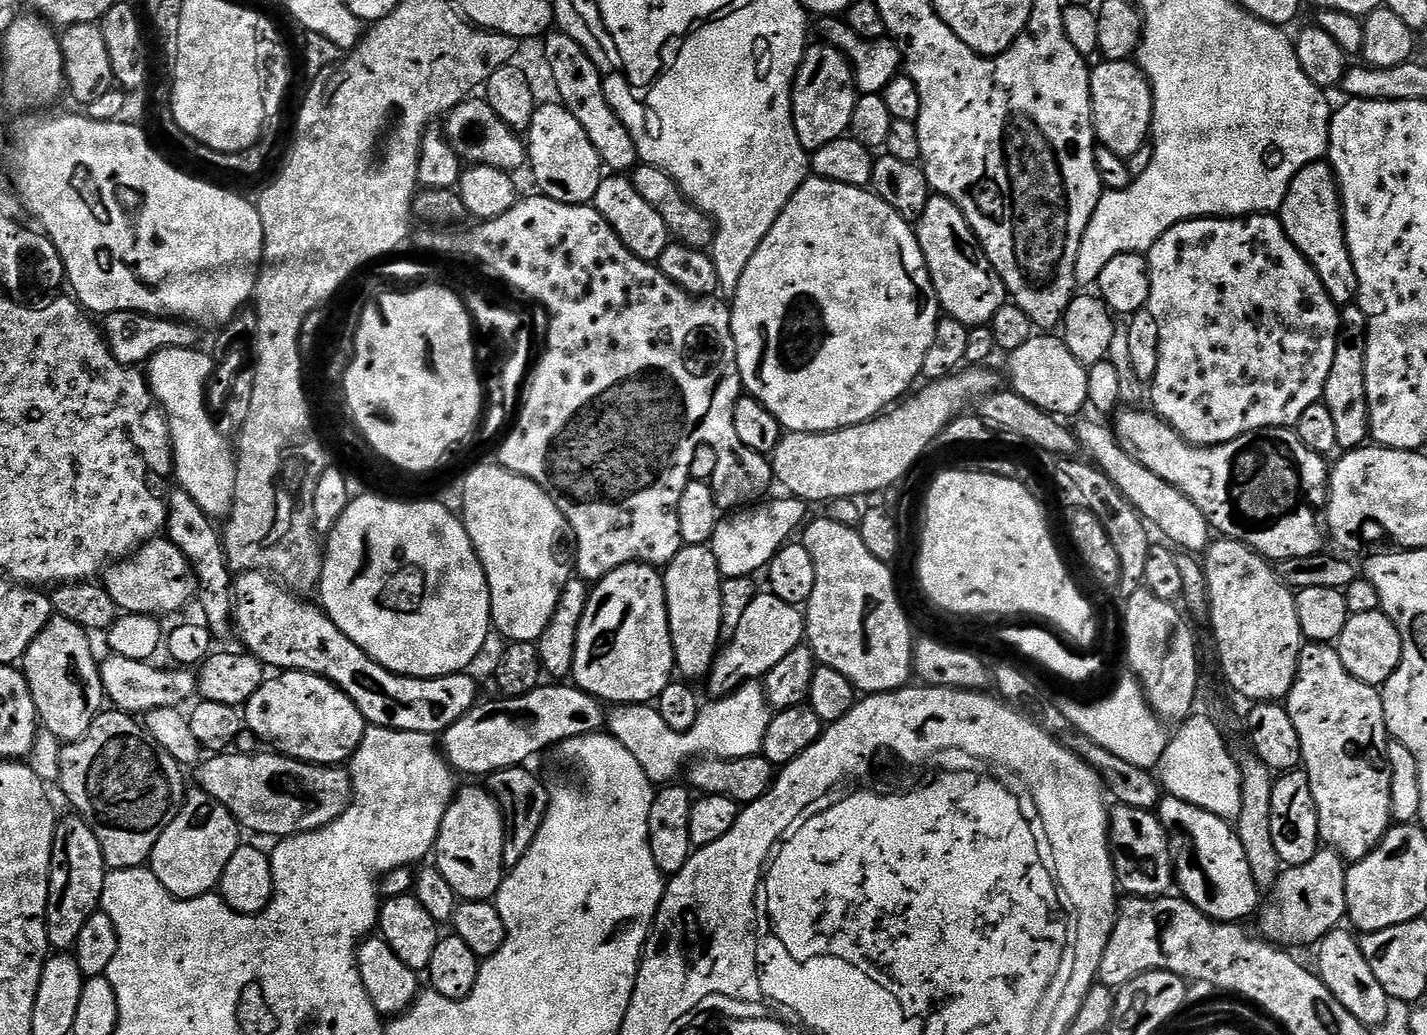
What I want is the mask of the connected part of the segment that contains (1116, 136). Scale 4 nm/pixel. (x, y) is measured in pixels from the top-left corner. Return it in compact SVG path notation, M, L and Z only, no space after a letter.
M1101 59L1100 65L1091 69L1092 77L1090 78L1090 94L1092 95L1092 125L1096 131L1096 138L1099 147L1106 150L1114 150L1114 154L1123 156L1125 158L1132 158L1132 155L1139 150L1140 147L1145 147L1146 141L1149 139L1152 131L1152 85L1148 82L1148 77L1145 76L1144 71L1140 68L1139 63L1133 62L1131 59L1127 60L1106 60Z

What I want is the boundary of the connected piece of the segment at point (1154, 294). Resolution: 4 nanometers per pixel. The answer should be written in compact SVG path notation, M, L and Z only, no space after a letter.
M1253 214L1247 218L1197 218L1195 220L1183 220L1181 224L1176 224L1170 230L1166 230L1166 234L1162 234L1162 238L1158 238L1158 242L1154 242L1154 246L1146 255L1148 257L1148 269L1150 270L1150 298L1148 299L1146 311L1154 314L1154 319L1158 322L1159 331L1158 368L1150 381L1150 400L1152 396L1153 404L1151 404L1151 407L1154 409L1156 415L1159 416L1161 420L1166 421L1182 439L1188 441L1190 444L1215 446L1217 444L1230 442L1242 434L1261 432L1264 428L1292 428L1298 422L1298 418L1302 418L1302 414L1309 406L1321 403L1324 395L1324 387L1326 386L1326 378L1330 378L1330 366L1334 366L1334 346L1340 333L1341 309L1332 301L1330 294L1326 294L1326 290L1322 286L1318 274L1312 269L1312 263L1296 249L1294 242L1290 242L1286 230L1281 226L1279 219L1277 219L1275 215Z

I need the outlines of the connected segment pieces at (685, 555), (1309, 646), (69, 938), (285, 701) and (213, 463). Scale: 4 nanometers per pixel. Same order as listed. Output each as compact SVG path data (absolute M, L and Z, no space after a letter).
M690 544L681 547L678 555L663 569L664 593L666 594L666 610L670 622L670 638L672 639L672 653L676 659L674 668L680 672L685 681L696 682L696 679L707 677L712 670L712 664L716 661L716 653L722 647L720 631L724 628L724 592L720 589L722 577L718 568L718 562L708 546L702 544Z
M1308 642L1301 647L1296 681L1286 697L1286 707L1302 742L1302 768L1308 774L1314 794L1321 841L1345 861L1366 858L1394 824L1390 806L1392 771L1388 765L1390 737L1380 692L1373 685L1354 678L1354 674L1342 666L1342 658L1332 644Z
M79 814L71 815L57 823L52 847L52 871L48 874L48 943L56 950L71 949L82 926L86 926L86 918L100 908L106 875L102 846L98 846L94 830L90 830Z
M286 671L273 676L276 676L273 680L272 677L265 679L264 684L242 708L243 723L254 732L258 740L285 756L293 756L294 759L304 760L307 764L340 766L351 761L366 731L362 710L358 710L358 706L350 702L348 695L338 686L331 684L324 676L309 672Z
M199 347L194 348L171 348L154 354L146 365L148 385L156 395L156 402L164 409L168 417L168 433L172 439L172 467L174 469L174 480L179 491L190 494L198 506L213 518L227 517L232 510L234 502L234 490L236 489L236 453L233 445L216 429L212 416L208 413L208 404L204 401L204 387L214 370L213 357L206 351L200 352Z

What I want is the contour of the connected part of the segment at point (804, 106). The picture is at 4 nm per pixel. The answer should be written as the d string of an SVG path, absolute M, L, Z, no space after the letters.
M827 42L813 43L804 51L804 57L800 68L796 71L796 81L792 84L792 117L794 118L794 130L798 130L798 142L809 153L817 152L826 142L834 142L841 139L851 129L854 118L854 106L856 105L856 76L852 72L852 63Z

